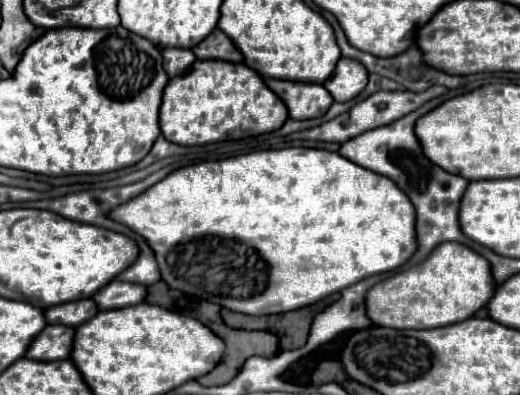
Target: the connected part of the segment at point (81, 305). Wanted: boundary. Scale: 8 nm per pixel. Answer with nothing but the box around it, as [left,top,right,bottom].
[44,299,98,327]

